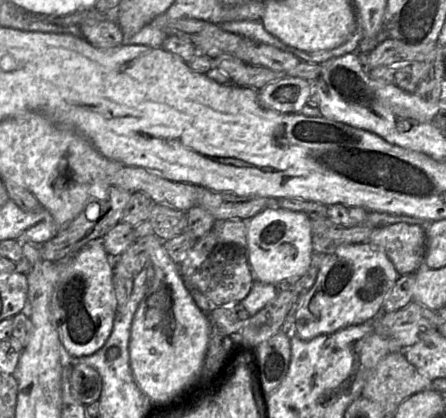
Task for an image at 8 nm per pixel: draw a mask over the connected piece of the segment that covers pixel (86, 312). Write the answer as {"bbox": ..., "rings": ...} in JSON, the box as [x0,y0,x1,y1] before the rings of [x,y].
{"bbox":[51,239,117,357],"rings":[[[95,239],[71,258],[63,258],[57,262],[61,263],[61,271],[54,286],[51,311],[60,343],[71,357],[92,355],[108,340],[117,315],[117,300],[113,284],[113,258],[106,252],[102,239]]]}

